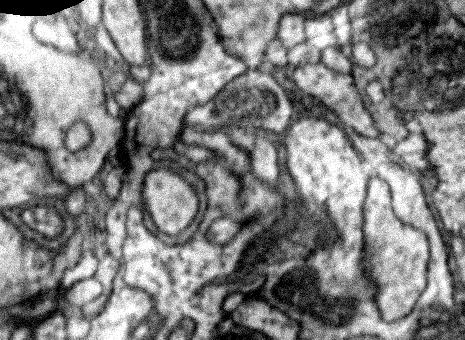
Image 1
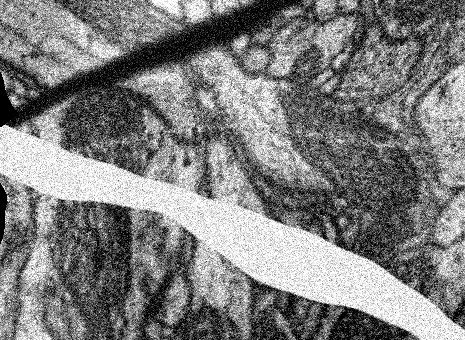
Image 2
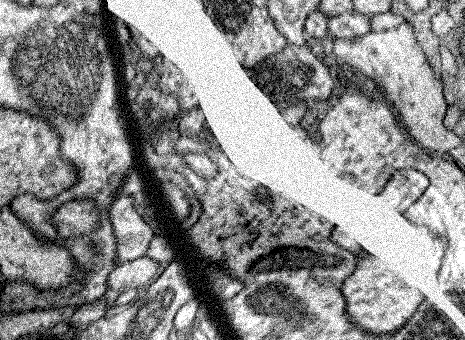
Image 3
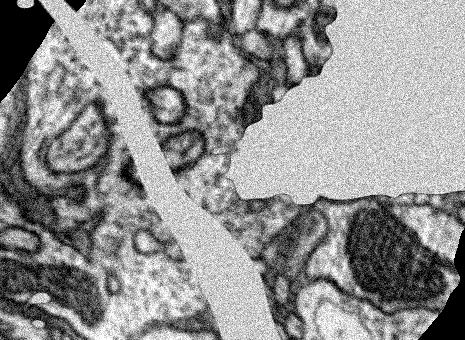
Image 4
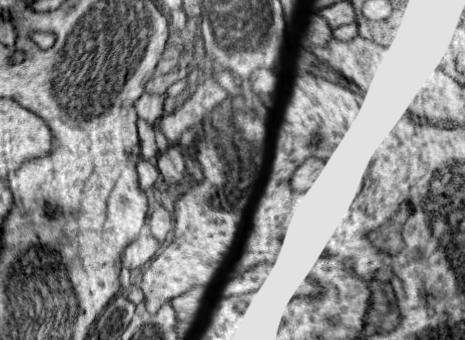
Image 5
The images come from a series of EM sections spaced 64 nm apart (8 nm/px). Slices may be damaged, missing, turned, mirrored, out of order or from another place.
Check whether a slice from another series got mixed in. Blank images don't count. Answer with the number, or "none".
2

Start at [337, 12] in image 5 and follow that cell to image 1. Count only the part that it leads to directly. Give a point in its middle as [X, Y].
[319, 31]

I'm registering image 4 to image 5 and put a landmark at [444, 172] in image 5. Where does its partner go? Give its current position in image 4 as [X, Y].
[104, 306]

